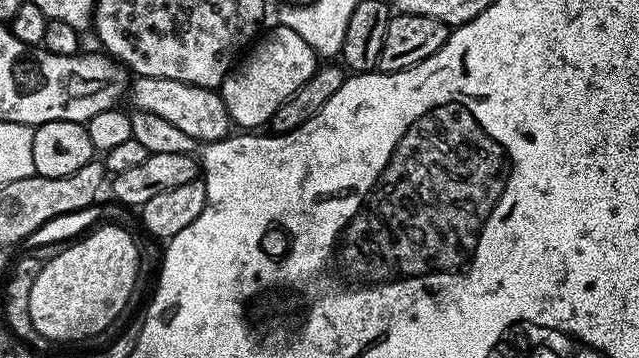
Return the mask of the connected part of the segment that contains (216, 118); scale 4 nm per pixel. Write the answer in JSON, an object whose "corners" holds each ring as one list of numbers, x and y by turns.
{"corners":[[139,77,133,82,129,95,133,97,134,108,161,117,163,121,171,121,175,129,183,129,183,133,187,133,190,141,197,142,198,139,198,144,204,145,219,141,230,134,231,120,224,101,216,90,163,77]]}

